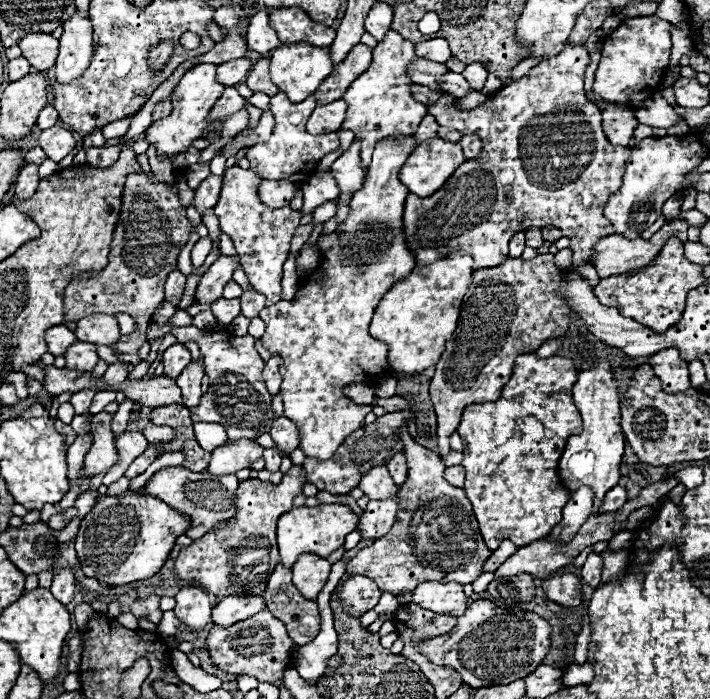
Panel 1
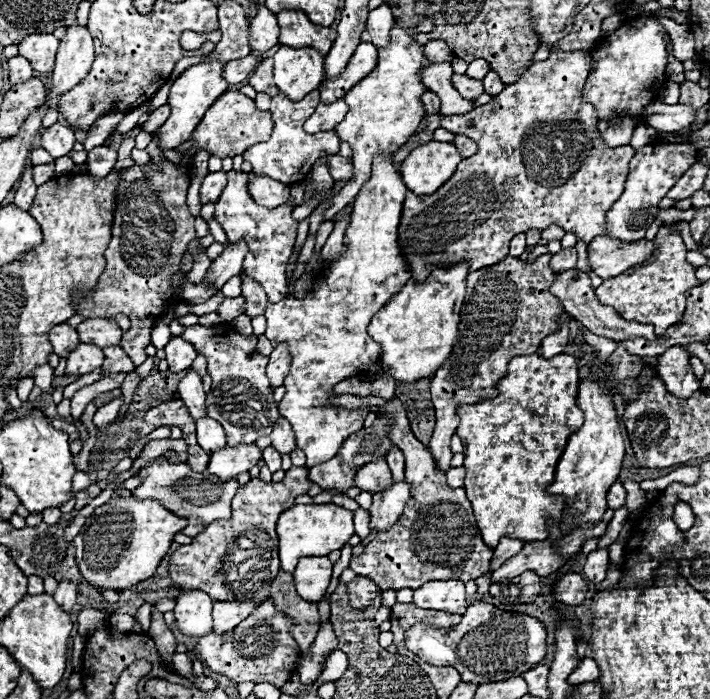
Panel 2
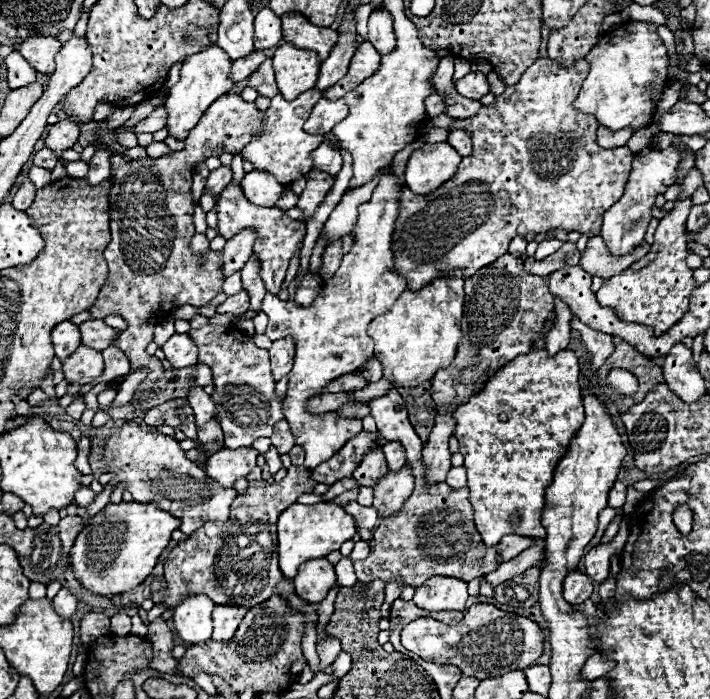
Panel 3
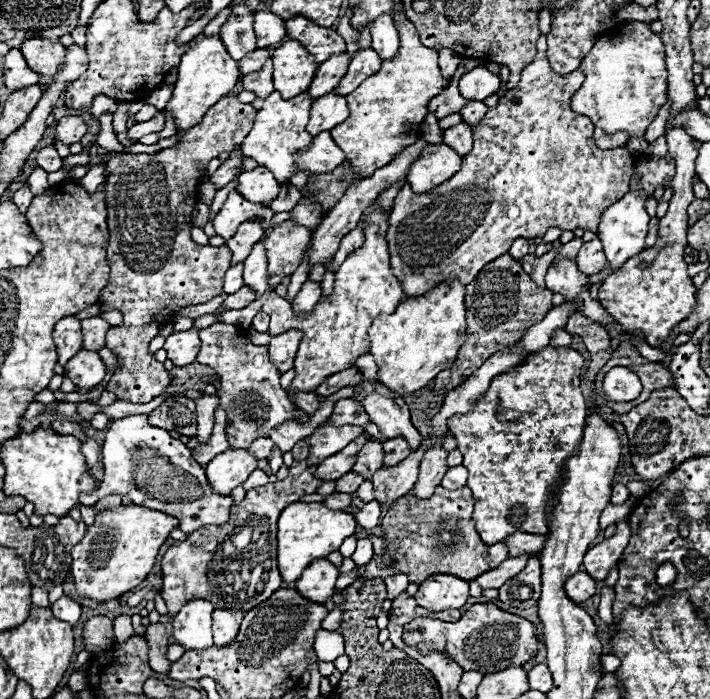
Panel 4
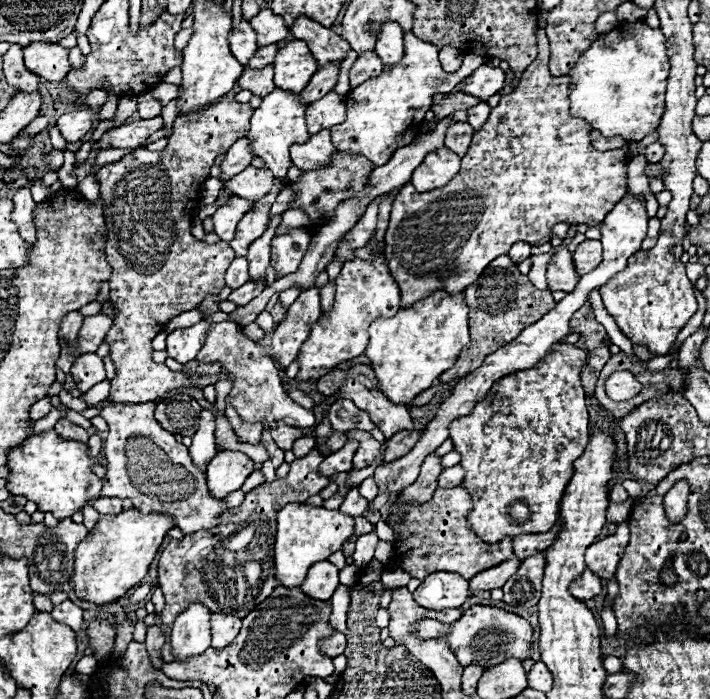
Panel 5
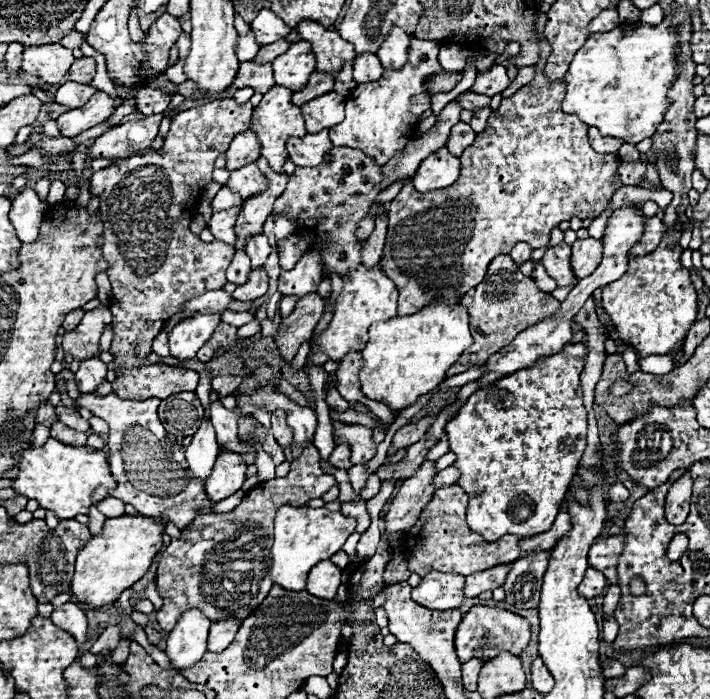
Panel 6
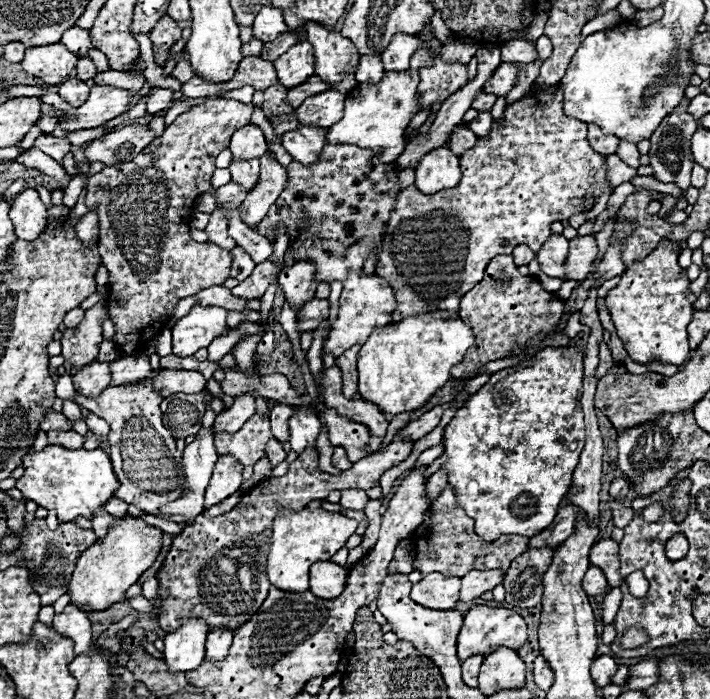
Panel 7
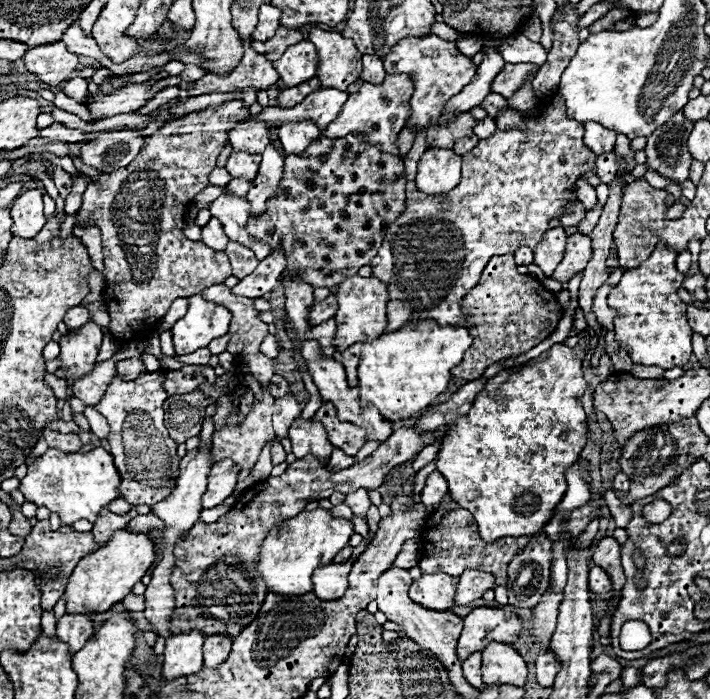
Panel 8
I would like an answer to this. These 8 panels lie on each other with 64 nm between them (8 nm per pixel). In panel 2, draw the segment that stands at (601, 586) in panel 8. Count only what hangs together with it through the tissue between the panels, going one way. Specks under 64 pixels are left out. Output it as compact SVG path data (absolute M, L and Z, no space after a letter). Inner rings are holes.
M572 572L572 574L564 574L556 584L554 584L554 598L566 606L580 606L586 598L586 590L588 584L586 580Z

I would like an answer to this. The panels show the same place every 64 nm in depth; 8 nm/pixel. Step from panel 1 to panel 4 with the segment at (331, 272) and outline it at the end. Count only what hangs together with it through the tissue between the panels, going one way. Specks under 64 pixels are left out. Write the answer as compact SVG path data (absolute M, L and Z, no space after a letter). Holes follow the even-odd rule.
M378 200L366 206L362 220L358 222L364 232L364 244L340 264L332 294L320 298L320 302L310 314L308 312L296 314L288 300L280 298L276 292L268 294L262 312L270 316L270 328L268 328L270 336L282 334L292 328L302 330L304 334L294 362L296 376L288 388L288 398L292 402L298 392L314 392L328 376L352 368L360 356L368 354L370 340L366 330L370 322L380 314L392 314L398 306L398 300L402 300L404 296L402 284L392 274L390 268L390 254L386 242L386 232L390 228L388 218L390 216L382 212L382 204ZM322 422L320 426L314 428L314 432L302 440L308 442L310 446L310 454L308 454L308 464L320 464L322 460L326 460L328 456L336 454L338 450L342 450L348 442L352 442L354 438L358 438L364 430L360 426L334 426L330 422Z

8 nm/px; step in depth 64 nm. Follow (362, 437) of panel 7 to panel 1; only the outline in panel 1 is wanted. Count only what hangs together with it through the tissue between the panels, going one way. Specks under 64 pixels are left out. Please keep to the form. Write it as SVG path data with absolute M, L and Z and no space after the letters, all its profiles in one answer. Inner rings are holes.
M376 466L364 474L358 488L362 488L364 494L374 500L388 500L394 496L394 492L398 492L398 486L392 482L386 466Z

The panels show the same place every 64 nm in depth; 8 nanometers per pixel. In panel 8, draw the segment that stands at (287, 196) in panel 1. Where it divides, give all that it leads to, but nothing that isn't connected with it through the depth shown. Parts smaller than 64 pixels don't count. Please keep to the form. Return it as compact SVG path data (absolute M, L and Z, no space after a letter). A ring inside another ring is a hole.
M232 152L228 158L226 170L230 170L232 178L242 178L242 180L254 180L258 174L260 166L260 154L248 154L248 152Z

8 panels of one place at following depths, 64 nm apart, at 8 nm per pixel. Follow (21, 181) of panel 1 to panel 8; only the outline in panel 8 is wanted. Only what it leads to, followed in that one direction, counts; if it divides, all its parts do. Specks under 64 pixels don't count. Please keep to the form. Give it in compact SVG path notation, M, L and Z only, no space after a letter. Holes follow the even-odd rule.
M26 190L18 194L18 198L10 208L10 216L14 220L14 226L12 226L14 236L32 240L46 224L40 190Z

